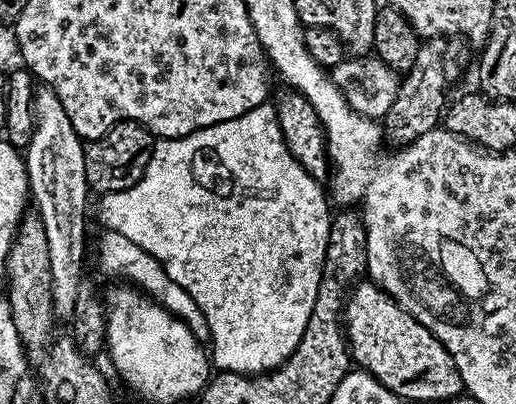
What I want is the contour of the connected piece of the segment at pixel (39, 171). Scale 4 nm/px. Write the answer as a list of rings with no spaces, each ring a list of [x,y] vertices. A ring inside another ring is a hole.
[[[47,86],[35,89],[32,98],[34,130],[26,149],[28,190],[34,210],[42,218],[46,230],[46,246],[50,249],[52,275],[52,310],[57,317],[71,317],[78,284],[84,270],[84,207],[88,204],[90,189],[86,182],[84,144],[80,135],[70,126],[60,99]]]

